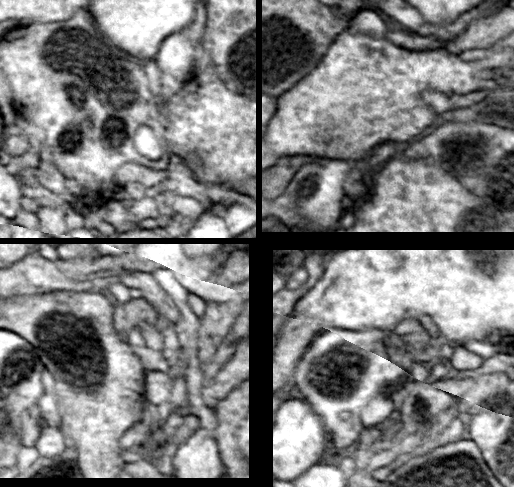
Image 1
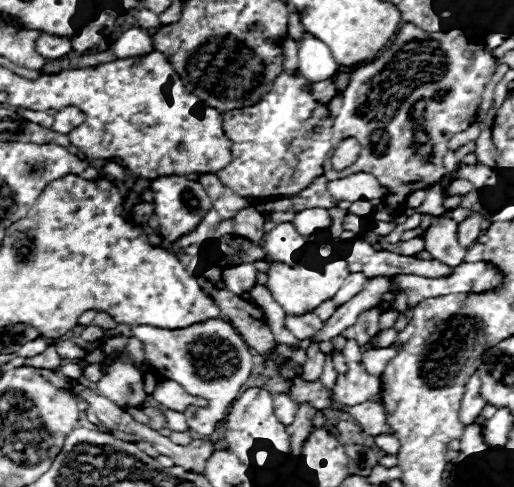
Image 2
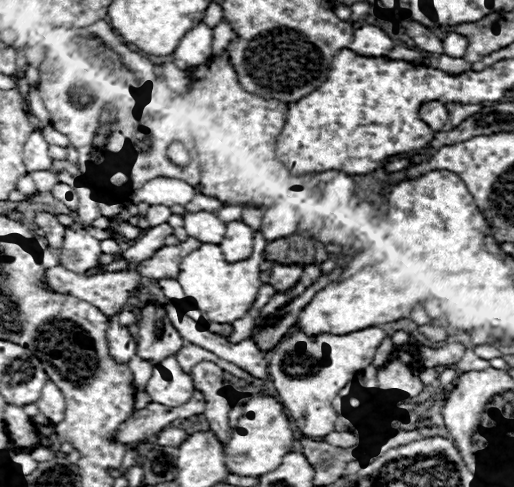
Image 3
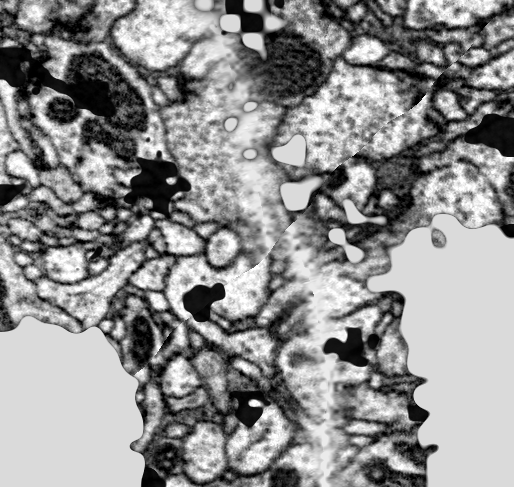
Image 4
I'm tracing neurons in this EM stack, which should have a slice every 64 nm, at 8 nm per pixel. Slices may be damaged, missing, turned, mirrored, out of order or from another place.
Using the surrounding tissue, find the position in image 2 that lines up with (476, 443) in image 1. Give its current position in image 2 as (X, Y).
(70, 430)

